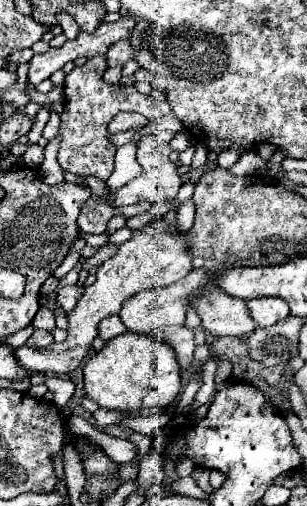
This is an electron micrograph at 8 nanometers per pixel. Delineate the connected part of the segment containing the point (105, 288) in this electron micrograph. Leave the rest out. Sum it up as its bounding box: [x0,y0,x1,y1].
[16,218,192,374]

